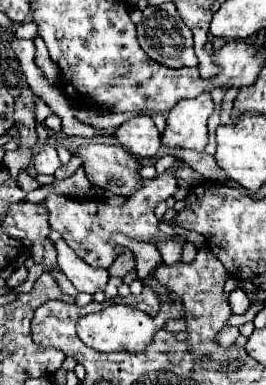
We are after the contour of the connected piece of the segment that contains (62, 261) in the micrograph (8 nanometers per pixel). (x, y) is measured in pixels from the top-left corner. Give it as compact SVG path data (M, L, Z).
M59 239L55 247L57 247L57 265L67 275L67 279L77 287L77 291L97 293L107 287L109 281L107 269L97 269L81 261L63 239Z

